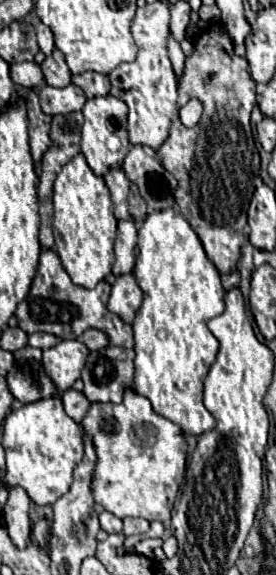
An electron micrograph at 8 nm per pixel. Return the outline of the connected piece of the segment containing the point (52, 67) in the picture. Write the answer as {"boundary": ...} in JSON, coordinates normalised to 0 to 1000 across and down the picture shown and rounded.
{"boundary":[[[207,85],[149,110],[149,123],[156,123],[163,144],[185,151],[243,151],[257,144],[257,127],[236,110],[236,99]]]}

